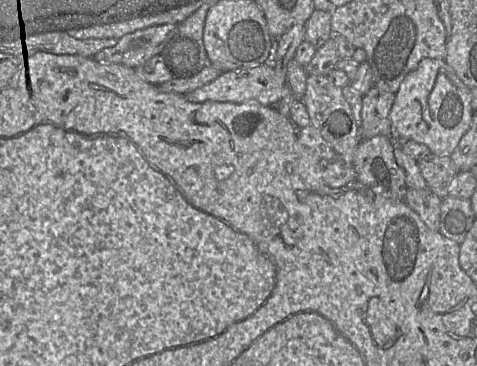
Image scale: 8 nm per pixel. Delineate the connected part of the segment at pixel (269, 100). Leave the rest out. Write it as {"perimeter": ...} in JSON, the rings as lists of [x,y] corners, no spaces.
{"perimeter":[[[271,62],[252,67],[242,68],[221,73],[215,80],[186,95],[193,103],[207,101],[244,103],[255,100],[264,106],[274,107],[285,95],[287,79],[279,77]]]}

